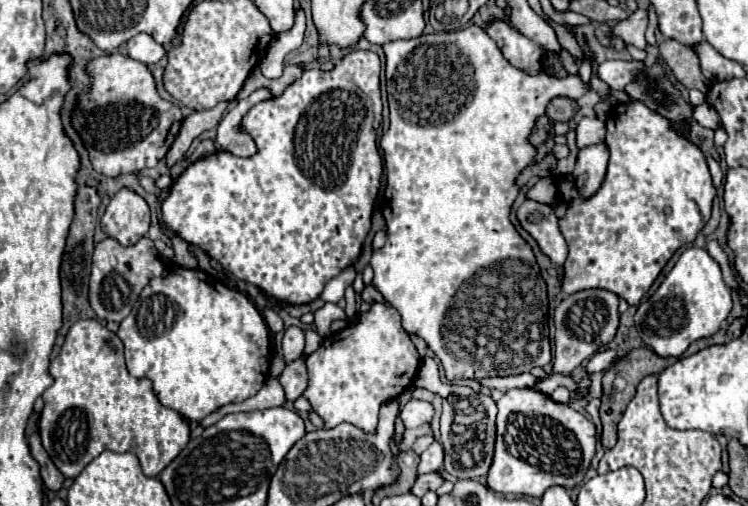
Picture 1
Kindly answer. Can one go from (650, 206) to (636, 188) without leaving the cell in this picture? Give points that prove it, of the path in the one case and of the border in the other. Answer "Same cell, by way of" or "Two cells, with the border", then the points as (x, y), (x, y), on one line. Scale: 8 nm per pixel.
Same cell, by way of (651, 191)

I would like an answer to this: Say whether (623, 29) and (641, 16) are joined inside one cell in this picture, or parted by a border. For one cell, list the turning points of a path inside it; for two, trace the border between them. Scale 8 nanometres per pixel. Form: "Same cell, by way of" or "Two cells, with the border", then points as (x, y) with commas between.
Same cell, by way of (635, 22)

